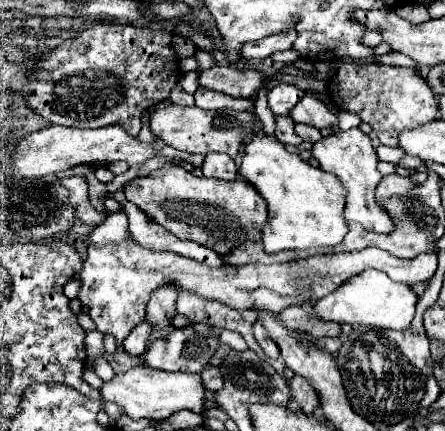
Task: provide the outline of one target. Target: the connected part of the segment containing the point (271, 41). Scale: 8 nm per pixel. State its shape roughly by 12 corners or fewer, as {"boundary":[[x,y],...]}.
{"boundary":[[296,28],[272,34],[242,48],[244,58],[268,58],[292,48]]}

